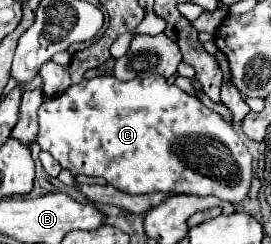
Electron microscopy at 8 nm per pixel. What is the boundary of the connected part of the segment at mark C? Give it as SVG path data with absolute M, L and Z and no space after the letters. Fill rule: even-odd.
M97 75L91 79L83 79L77 85L71 85L63 95L47 99L41 107L39 107L39 133L37 133L37 143L43 151L51 153L55 161L59 161L59 165L67 171L71 171L73 175L87 175L87 177L103 177L109 185L113 185L115 189L123 191L123 193L179 193L179 195L197 195L197 197L219 197L223 201L229 203L241 203L249 189L251 189L251 181L253 181L253 157L247 151L245 143L241 141L241 137L233 131L231 123L225 121L219 113L207 109L197 97L187 95L185 91L181 91L177 85L169 85L167 79L163 75L151 75L147 79L133 79L133 81L117 81L113 75Z

